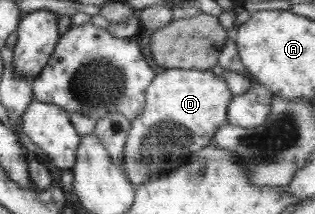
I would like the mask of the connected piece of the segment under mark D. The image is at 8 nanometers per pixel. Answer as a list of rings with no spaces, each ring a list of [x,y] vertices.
[[[183,68],[165,69],[157,74],[145,92],[145,107],[130,121],[130,129],[123,147],[122,171],[136,189],[139,184],[153,180],[175,170],[188,162],[192,153],[210,144],[217,129],[227,121],[227,109],[233,99],[225,80],[208,70],[193,70]]]

